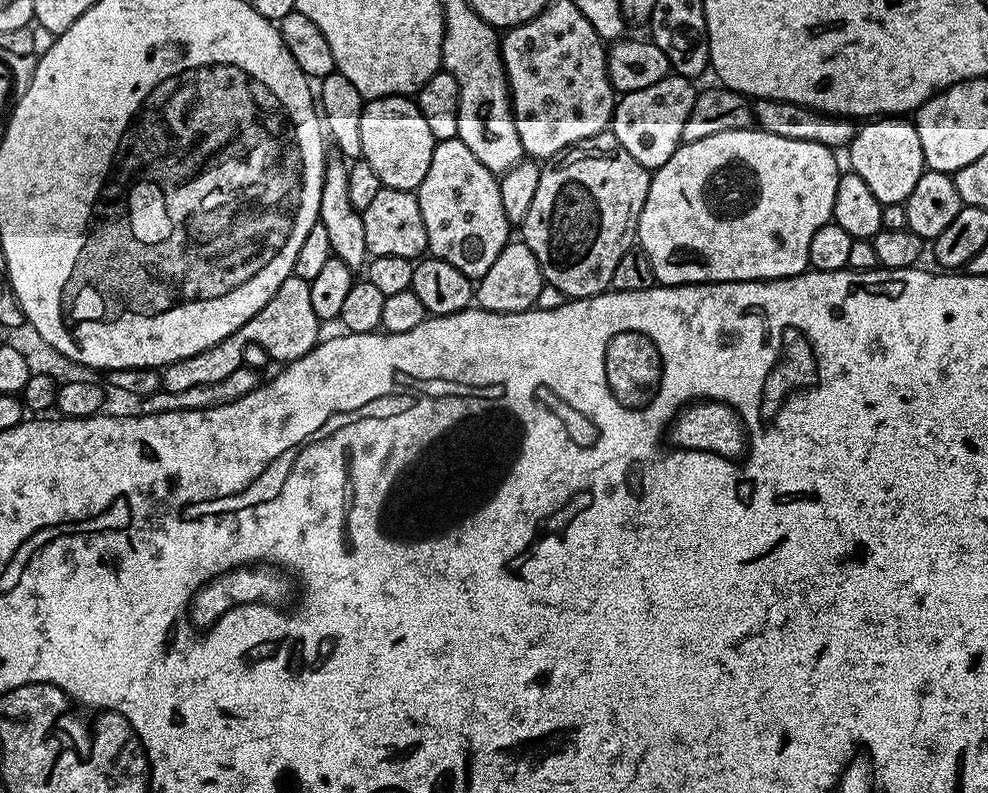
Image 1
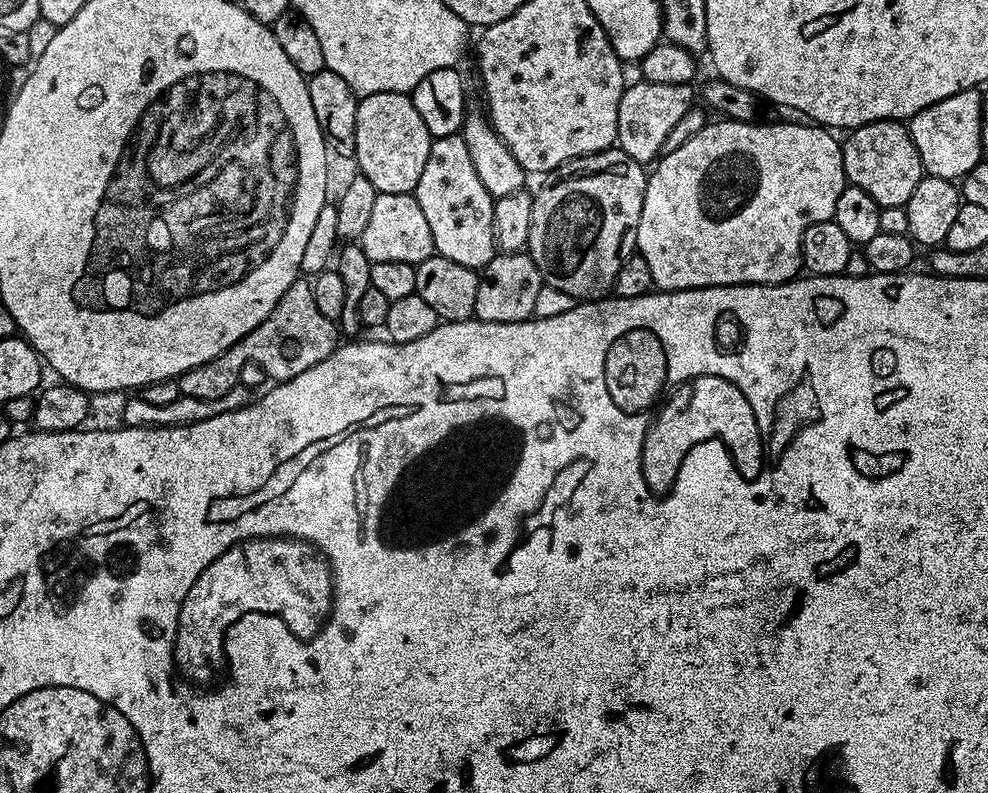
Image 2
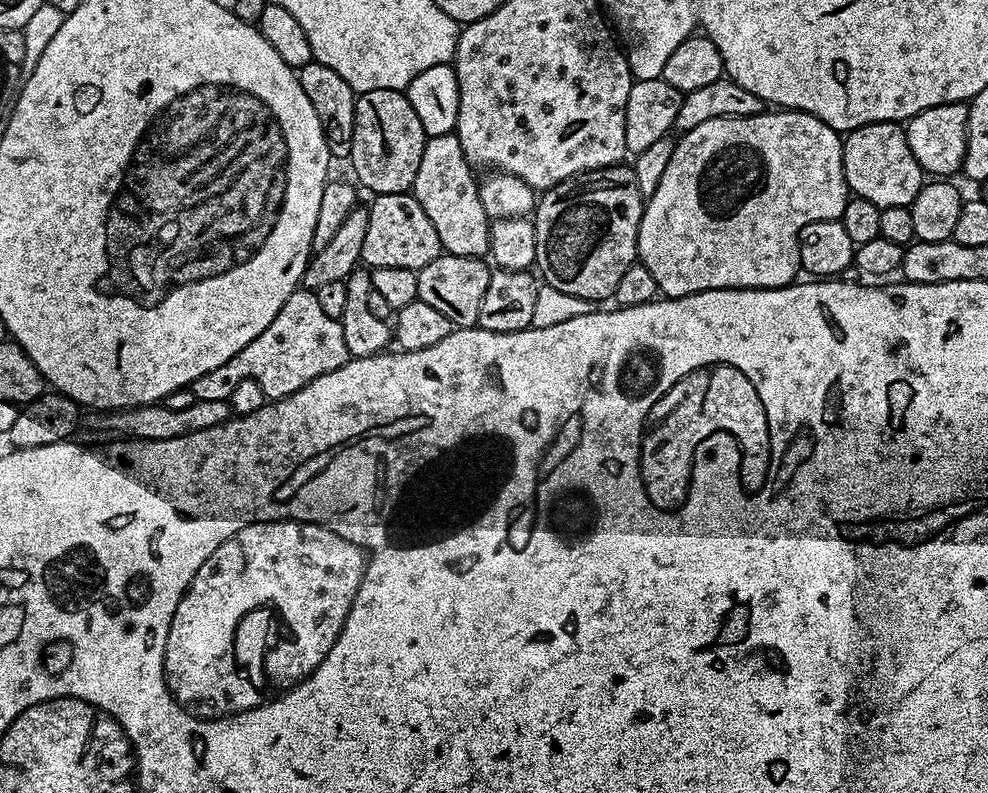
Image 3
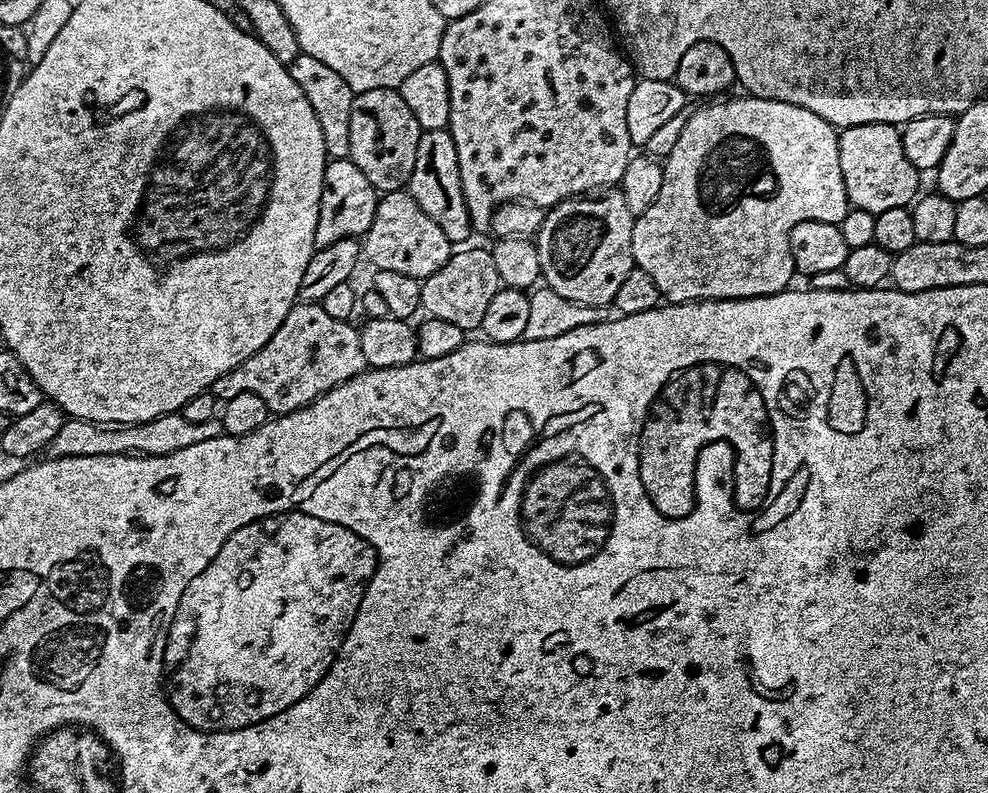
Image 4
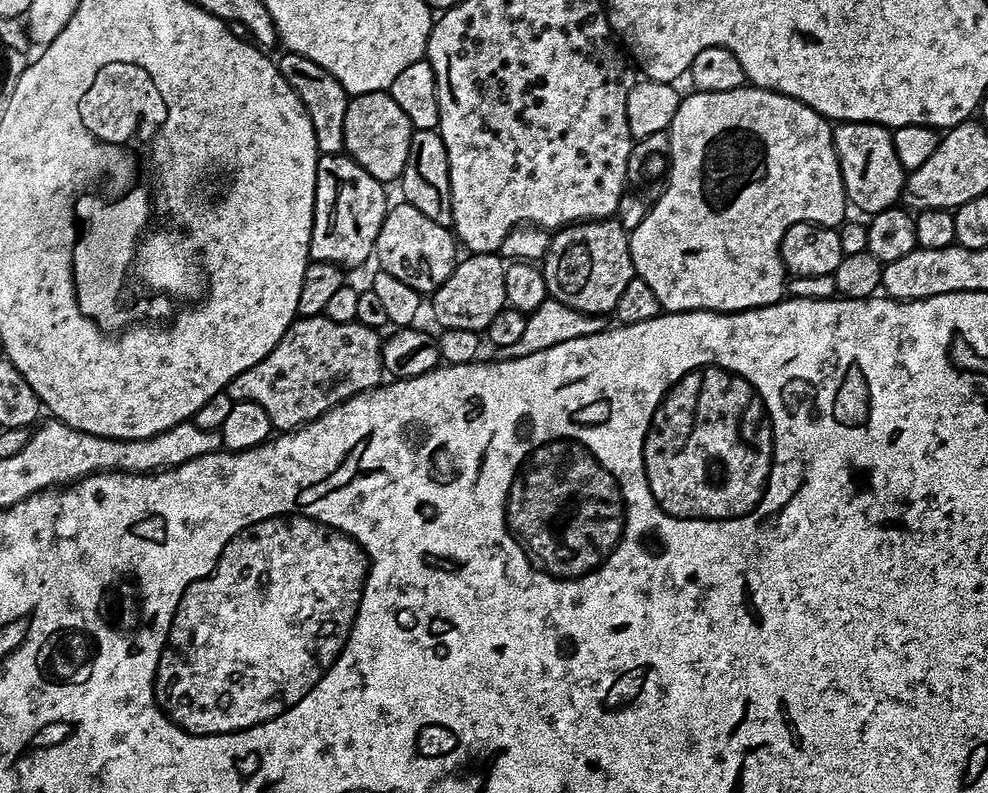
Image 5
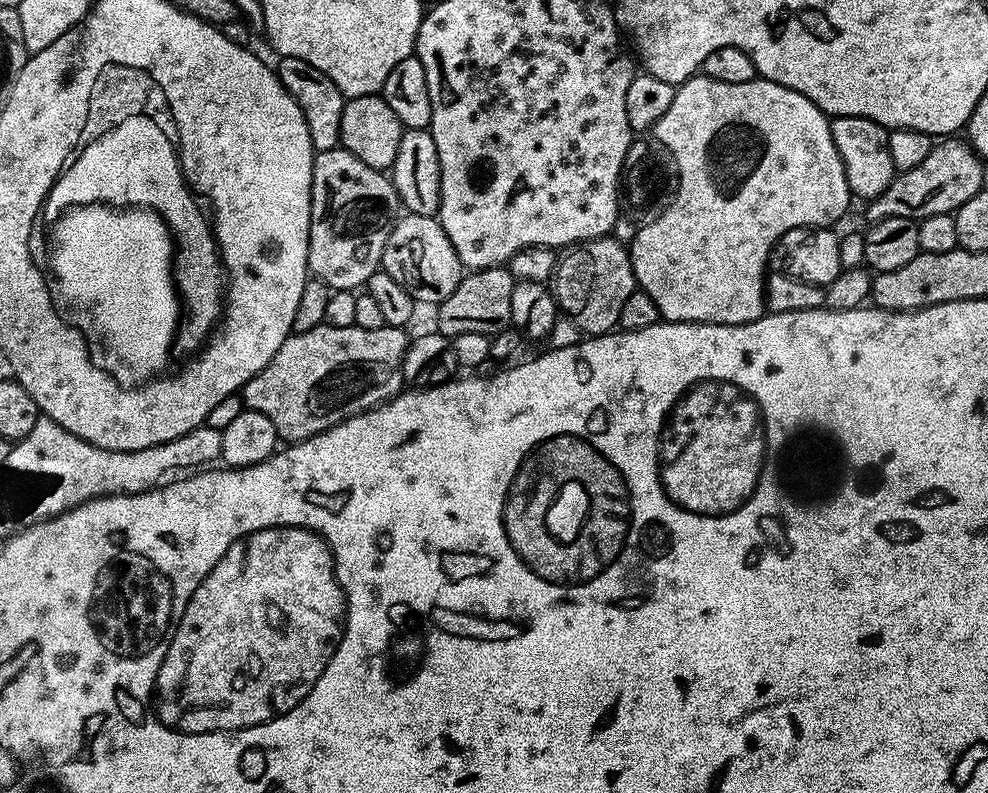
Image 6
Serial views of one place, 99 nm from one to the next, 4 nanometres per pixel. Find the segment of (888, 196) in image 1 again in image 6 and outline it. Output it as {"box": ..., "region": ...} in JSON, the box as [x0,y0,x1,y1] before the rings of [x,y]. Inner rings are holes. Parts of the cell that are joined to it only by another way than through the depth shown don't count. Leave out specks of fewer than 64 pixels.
{"box":[830,116,898,202],"region":[[[833,116],[830,120],[830,134],[834,138],[834,146],[842,158],[849,193],[853,197],[861,196],[861,201],[864,202],[881,196],[898,175],[894,166],[894,158],[890,158],[889,129],[870,118]]]}

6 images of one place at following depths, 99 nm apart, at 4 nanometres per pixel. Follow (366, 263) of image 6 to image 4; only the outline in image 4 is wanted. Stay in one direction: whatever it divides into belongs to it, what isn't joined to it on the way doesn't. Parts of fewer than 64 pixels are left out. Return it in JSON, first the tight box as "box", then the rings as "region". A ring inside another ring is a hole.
{"box":[316,159,377,248],"region":[[[329,159],[324,166],[324,185],[316,223],[317,245],[325,248],[339,240],[363,237],[370,230],[370,222],[374,222],[377,199],[375,186],[370,178],[366,178],[366,174],[362,174],[362,170],[358,170],[352,159]]]}

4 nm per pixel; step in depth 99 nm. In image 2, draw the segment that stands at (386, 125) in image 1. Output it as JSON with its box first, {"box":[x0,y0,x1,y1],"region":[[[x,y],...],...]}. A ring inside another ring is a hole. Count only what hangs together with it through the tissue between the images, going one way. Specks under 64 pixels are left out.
{"box":[356,92,433,194],"region":[[[383,92],[360,96],[356,119],[356,154],[359,175],[365,176],[377,192],[386,194],[415,193],[418,178],[430,158],[433,136],[422,122],[422,114],[414,110],[411,95],[403,92]]]}

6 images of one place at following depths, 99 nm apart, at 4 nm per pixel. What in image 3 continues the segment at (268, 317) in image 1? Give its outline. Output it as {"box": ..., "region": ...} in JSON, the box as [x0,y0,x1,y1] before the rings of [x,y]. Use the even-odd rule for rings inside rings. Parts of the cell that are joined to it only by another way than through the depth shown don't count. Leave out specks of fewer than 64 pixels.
{"box":[192,290,349,402],"region":[[[297,290],[282,302],[282,310],[274,314],[274,322],[254,338],[230,362],[222,362],[210,374],[202,374],[192,385],[192,393],[197,400],[206,402],[229,401],[238,384],[247,379],[258,382],[269,401],[281,400],[294,395],[302,386],[314,382],[314,378],[322,378],[322,374],[330,374],[330,370],[338,370],[349,360],[346,350],[346,338],[342,335],[340,321],[330,318],[318,303],[315,291]]]}

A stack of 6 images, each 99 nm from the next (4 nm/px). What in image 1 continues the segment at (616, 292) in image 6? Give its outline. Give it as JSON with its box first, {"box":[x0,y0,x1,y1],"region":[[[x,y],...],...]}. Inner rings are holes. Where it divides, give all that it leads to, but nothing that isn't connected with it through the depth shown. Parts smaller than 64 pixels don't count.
{"box":[522,130,651,298],"region":[[[605,130],[599,132],[598,135],[592,135],[590,138],[583,139],[582,142],[569,147],[559,158],[545,163],[540,169],[538,190],[534,190],[534,199],[530,201],[530,210],[526,210],[526,218],[522,225],[522,231],[524,231],[522,242],[526,246],[530,246],[530,250],[534,250],[534,258],[538,258],[538,266],[542,270],[545,281],[557,287],[567,298],[598,296],[602,292],[609,291],[612,279],[614,278],[614,269],[618,266],[622,254],[629,252],[637,243],[636,228],[640,224],[642,206],[646,202],[646,194],[650,190],[651,181],[649,169],[643,168],[637,160],[630,158],[626,148],[618,142],[617,136],[610,130]]]}

